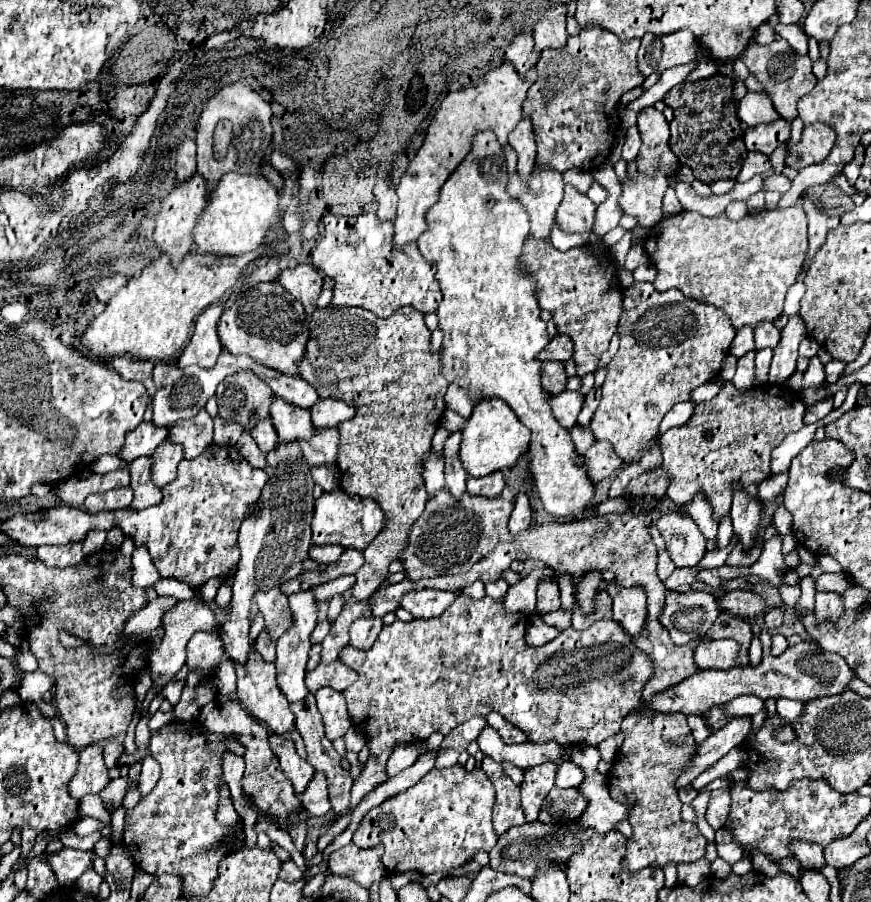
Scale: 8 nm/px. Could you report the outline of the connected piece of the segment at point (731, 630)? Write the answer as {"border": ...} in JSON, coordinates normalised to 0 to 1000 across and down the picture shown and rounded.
{"border":[[[829,678],[822,690],[817,692],[817,696],[813,698],[813,707],[840,707],[847,714],[852,714],[850,727],[847,727],[847,736],[856,738],[859,729],[854,729],[854,721],[859,721],[861,710],[863,710],[863,698],[861,698],[861,690],[850,685],[850,683],[840,683],[836,678]]]}

